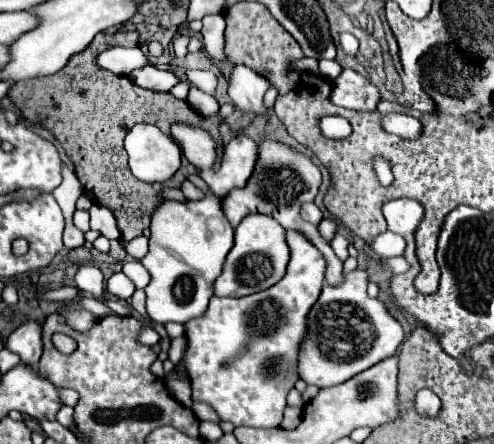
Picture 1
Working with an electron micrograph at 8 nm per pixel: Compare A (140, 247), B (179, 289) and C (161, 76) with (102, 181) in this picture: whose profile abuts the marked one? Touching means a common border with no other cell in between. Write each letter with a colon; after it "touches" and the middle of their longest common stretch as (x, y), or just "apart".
A: touches (134, 237)
B: touches (151, 215)
C: touches (145, 87)

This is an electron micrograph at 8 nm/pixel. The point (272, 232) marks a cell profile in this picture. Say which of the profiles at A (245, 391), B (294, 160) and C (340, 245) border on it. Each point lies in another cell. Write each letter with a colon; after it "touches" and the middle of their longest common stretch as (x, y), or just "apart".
A: touches (270, 286)
B: touches (263, 214)
C: apart

